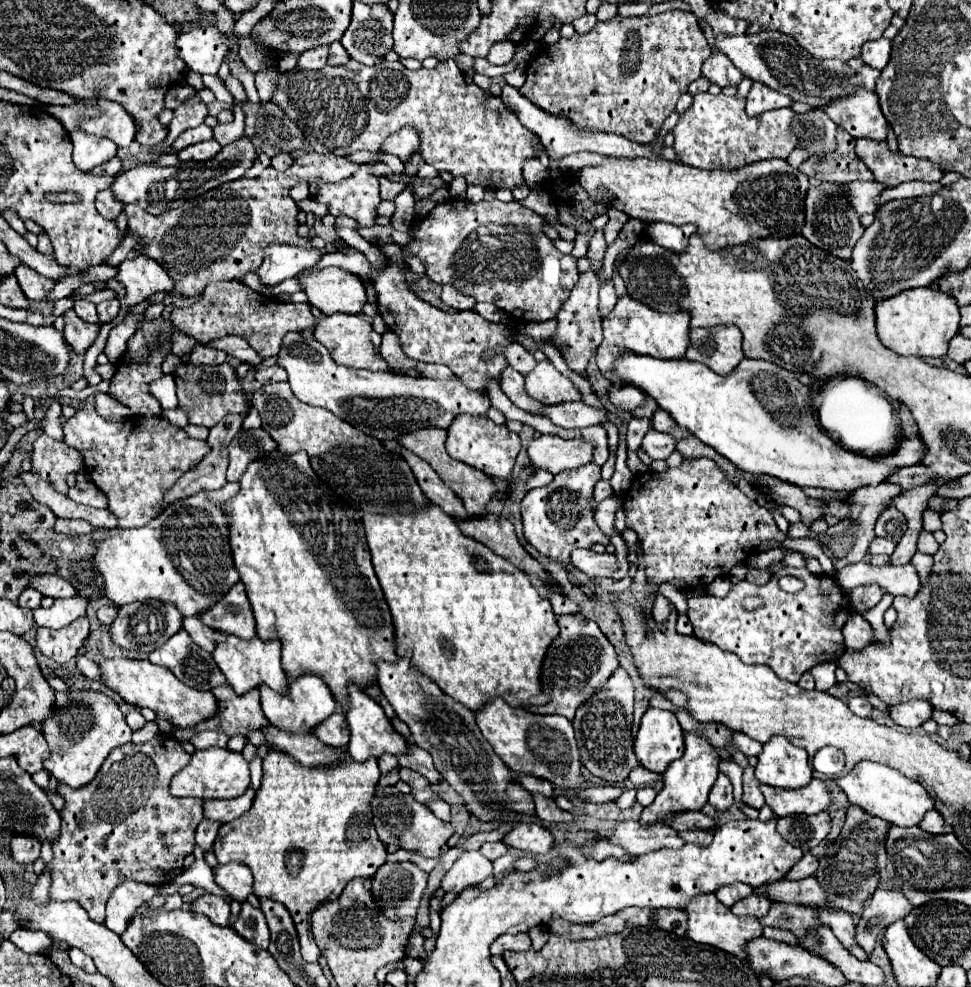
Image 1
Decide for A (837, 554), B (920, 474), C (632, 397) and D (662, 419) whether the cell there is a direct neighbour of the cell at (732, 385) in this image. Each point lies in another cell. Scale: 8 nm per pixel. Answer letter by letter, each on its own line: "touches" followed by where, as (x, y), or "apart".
A: touches (866, 485)
B: touches (901, 467)
C: touches (631, 385)
D: touches (674, 419)

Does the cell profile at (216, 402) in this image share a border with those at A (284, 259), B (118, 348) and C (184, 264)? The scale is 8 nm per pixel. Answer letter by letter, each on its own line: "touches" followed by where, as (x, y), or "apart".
A: apart
B: apart
C: apart

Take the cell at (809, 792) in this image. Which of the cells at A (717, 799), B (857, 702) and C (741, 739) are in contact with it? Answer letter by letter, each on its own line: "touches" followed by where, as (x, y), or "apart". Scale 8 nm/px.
A: apart
B: apart
C: apart

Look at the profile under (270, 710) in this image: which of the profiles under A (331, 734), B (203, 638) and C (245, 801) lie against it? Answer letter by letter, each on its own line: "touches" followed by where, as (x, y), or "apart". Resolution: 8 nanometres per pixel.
A: touches (323, 720)
B: apart
C: apart

